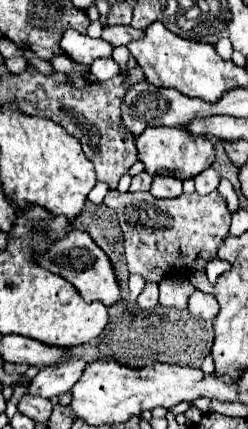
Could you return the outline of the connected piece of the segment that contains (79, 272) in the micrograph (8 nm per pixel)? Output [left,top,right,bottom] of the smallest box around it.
[36,230,120,306]

